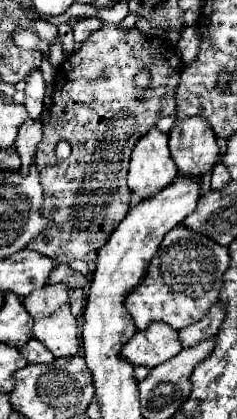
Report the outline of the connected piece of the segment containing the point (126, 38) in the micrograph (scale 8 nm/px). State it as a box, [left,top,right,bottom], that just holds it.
[27,22,183,264]

